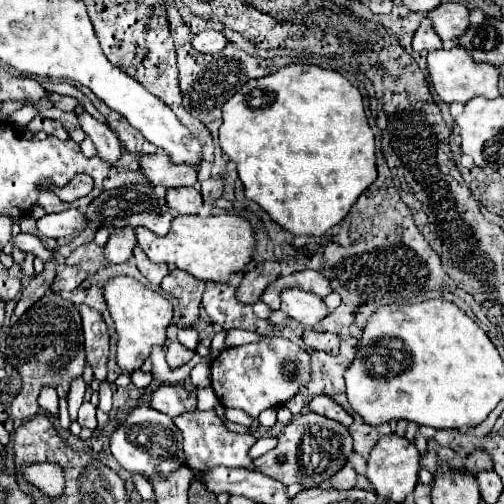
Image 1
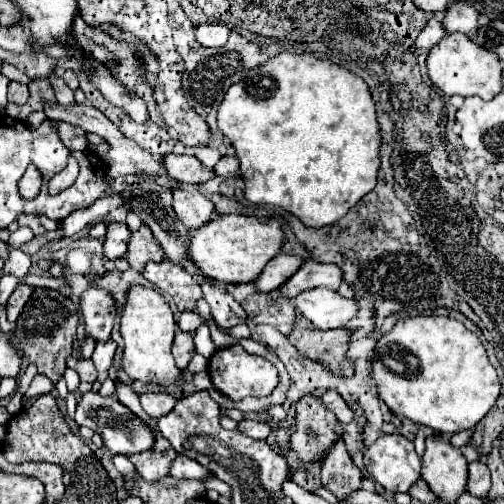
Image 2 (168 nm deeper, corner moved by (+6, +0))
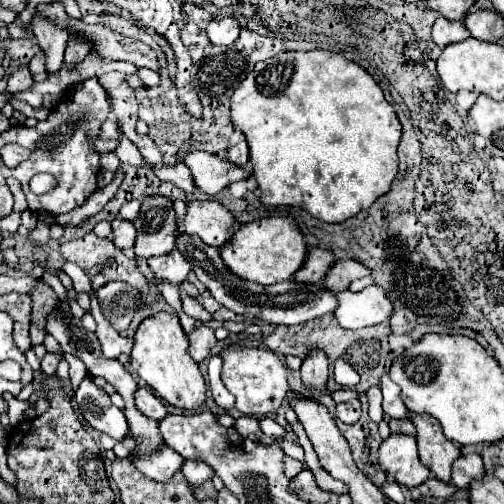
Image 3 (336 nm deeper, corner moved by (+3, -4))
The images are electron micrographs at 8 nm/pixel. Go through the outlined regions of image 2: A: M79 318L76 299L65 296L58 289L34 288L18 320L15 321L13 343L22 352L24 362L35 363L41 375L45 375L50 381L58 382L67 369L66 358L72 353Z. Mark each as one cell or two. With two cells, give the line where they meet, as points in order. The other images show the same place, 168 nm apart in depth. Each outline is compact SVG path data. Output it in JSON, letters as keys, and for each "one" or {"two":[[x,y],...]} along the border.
{"A":"one"}

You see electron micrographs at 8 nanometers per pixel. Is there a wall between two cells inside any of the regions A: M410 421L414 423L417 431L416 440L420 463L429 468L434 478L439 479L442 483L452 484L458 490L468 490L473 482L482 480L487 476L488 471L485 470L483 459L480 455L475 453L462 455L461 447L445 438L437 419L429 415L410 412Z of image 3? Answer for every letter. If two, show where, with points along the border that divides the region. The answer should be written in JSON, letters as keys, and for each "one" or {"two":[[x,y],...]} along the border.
{"A":{"two":[[462,456],[451,467],[450,477],[452,483]]}}

